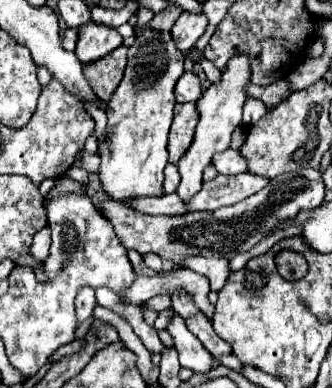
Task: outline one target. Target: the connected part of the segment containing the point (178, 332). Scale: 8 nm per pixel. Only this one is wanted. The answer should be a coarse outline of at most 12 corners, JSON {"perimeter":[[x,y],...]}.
{"perimeter":[[172,316],[166,332],[180,354],[180,366],[208,372],[212,356],[186,328]]}

